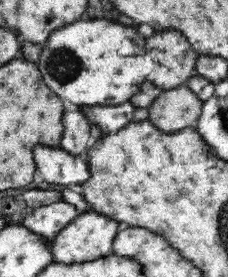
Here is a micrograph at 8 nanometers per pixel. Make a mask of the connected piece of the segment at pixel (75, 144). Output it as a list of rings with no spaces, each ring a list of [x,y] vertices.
[[[67,105],[67,110],[63,116],[65,129],[60,147],[70,155],[79,157],[85,155],[89,149],[87,141],[89,141],[89,135],[91,135],[89,132],[90,125],[87,118],[79,110],[72,107],[69,109],[69,107]]]

